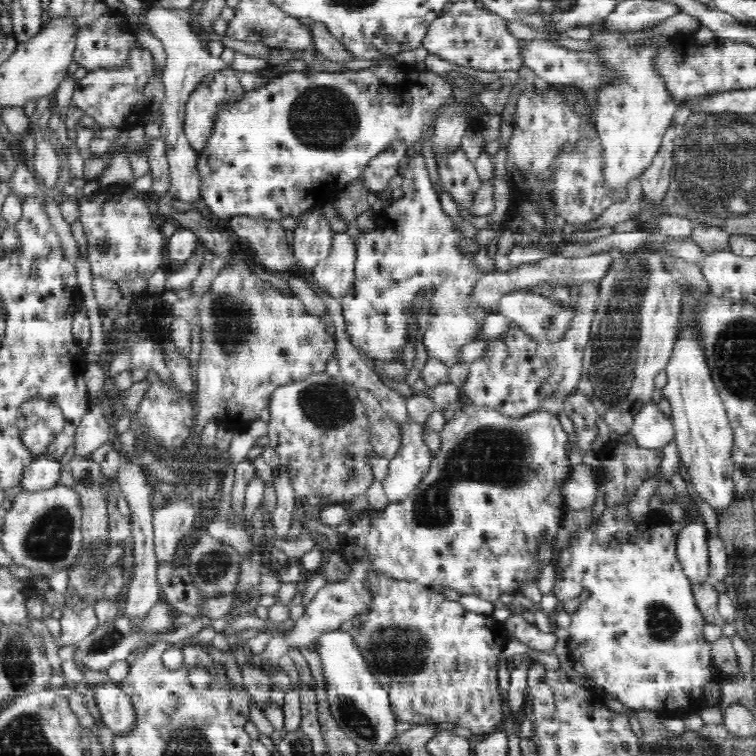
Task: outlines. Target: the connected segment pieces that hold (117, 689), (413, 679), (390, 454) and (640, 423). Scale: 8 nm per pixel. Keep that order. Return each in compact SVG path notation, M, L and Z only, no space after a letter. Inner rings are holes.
M98 682L92 692L102 720L114 736L127 733L136 726L136 712L131 699L118 683Z
M368 574L366 578L366 587L370 588L372 593L372 602L367 612L365 623L357 623L358 635L356 636L356 647L362 653L362 657L366 660L366 665L370 666L372 675L378 680L379 684L388 692L391 703L392 713L400 723L417 723L434 724L439 723L455 723L458 727L468 728L473 735L479 734L484 736L493 732L497 727L503 725L504 716L502 711L503 697L499 691L498 662L500 662L500 654L504 650L506 644L511 640L510 634L507 632L504 623L497 621L491 615L477 614L470 612L462 607L459 601L449 600L444 593L438 593L434 587L424 586L414 581L396 580L390 576L383 574Z
M358 388L357 391L358 398L369 417L368 431L370 439L372 439L370 443L374 446L374 452L388 460L392 460L400 450L402 442L400 427L385 413L374 393L363 388Z
M652 400L634 417L630 431L636 443L647 449L662 449L675 438L671 417L664 415Z

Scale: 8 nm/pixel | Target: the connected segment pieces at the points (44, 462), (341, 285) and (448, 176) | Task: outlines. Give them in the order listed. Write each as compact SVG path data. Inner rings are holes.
M35 456L34 460L24 469L20 486L22 490L36 492L50 488L58 483L63 466L54 457Z
M345 232L334 233L329 255L313 269L314 280L323 291L337 300L350 291L354 282L357 247Z
M461 146L456 149L456 152L448 154L444 160L440 160L438 175L440 175L442 187L452 195L452 199L458 205L458 210L459 207L462 207L470 214L481 215L481 211L476 211L471 206L473 199L476 198L476 192L480 190L483 182L478 177L475 164L470 162Z

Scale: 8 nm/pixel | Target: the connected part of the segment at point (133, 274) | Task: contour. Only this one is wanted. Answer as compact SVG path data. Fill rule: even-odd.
M113 185L100 188L90 197L79 200L80 222L88 239L87 260L94 278L118 282L128 278L148 279L162 266L164 240L162 230L152 224L146 195L138 195L128 186ZM100 240L108 242L105 251L99 251Z

